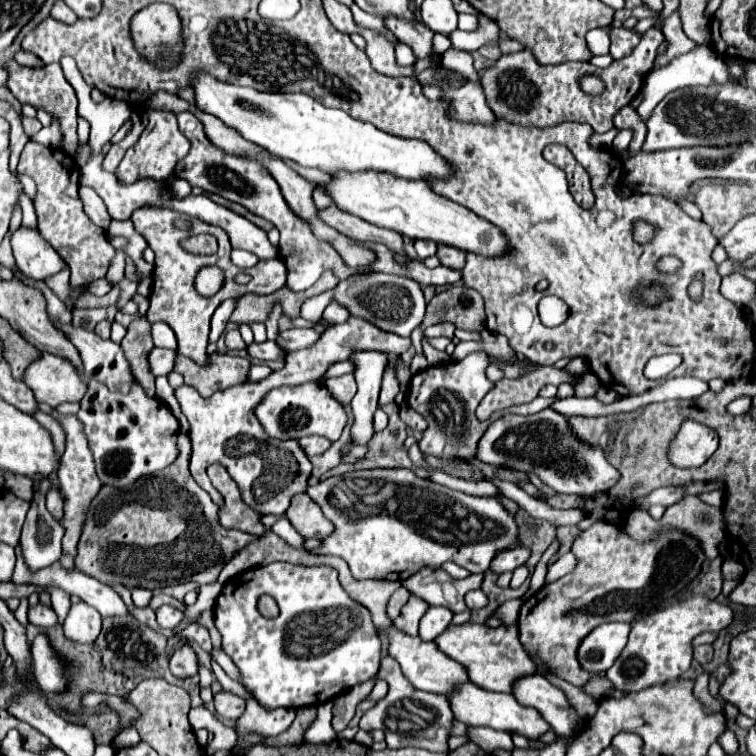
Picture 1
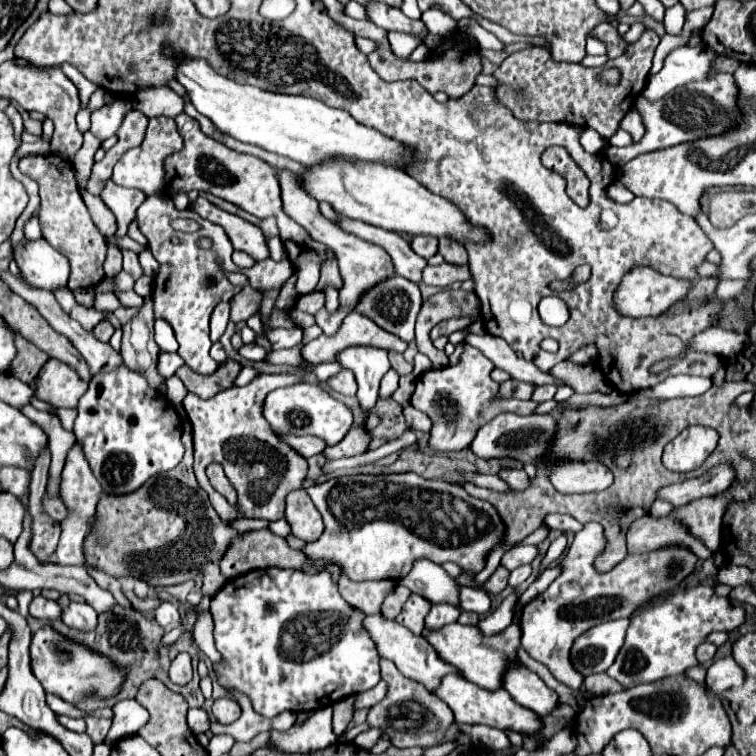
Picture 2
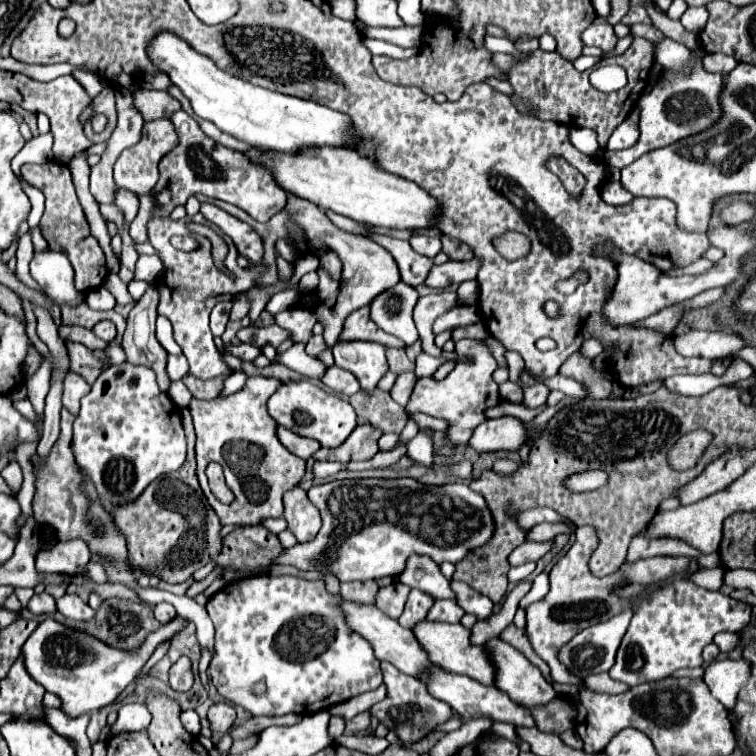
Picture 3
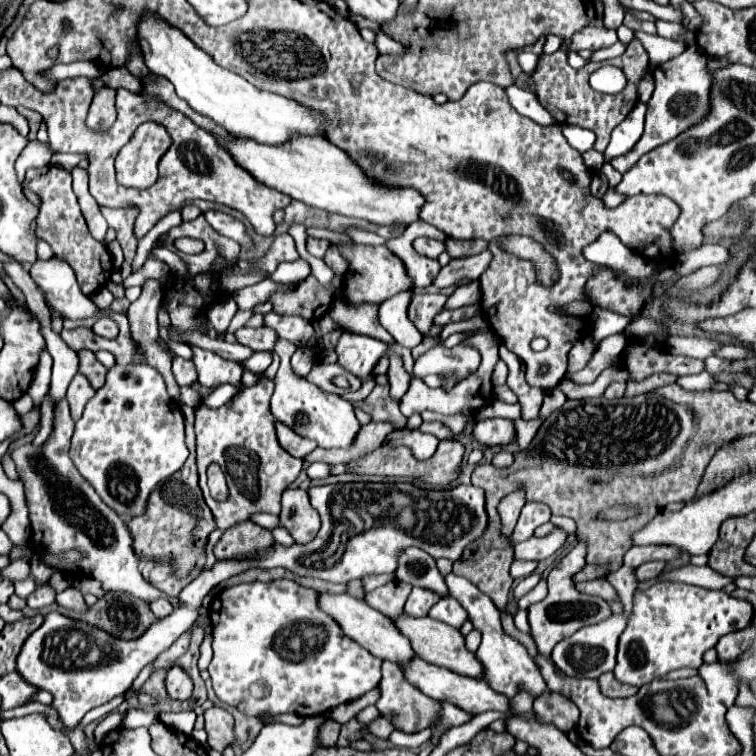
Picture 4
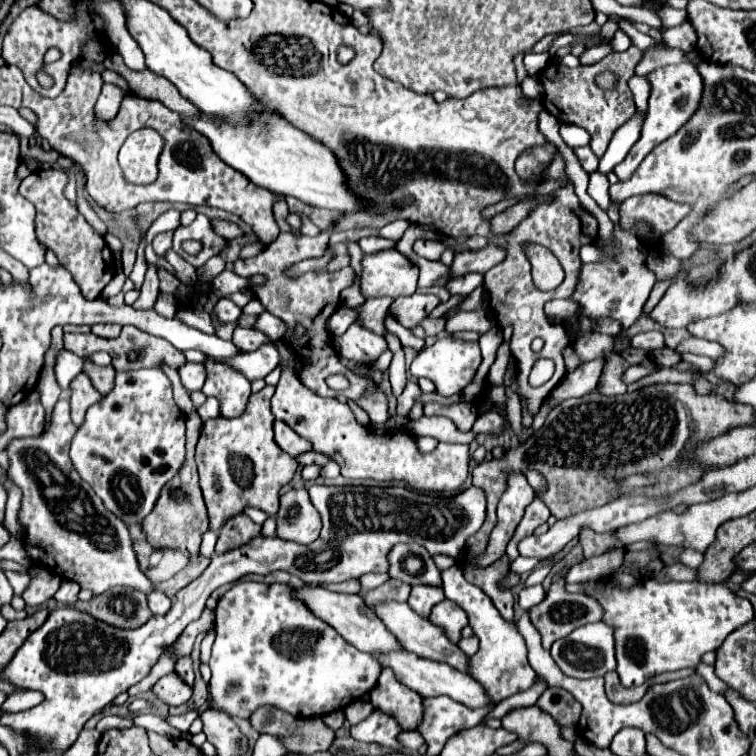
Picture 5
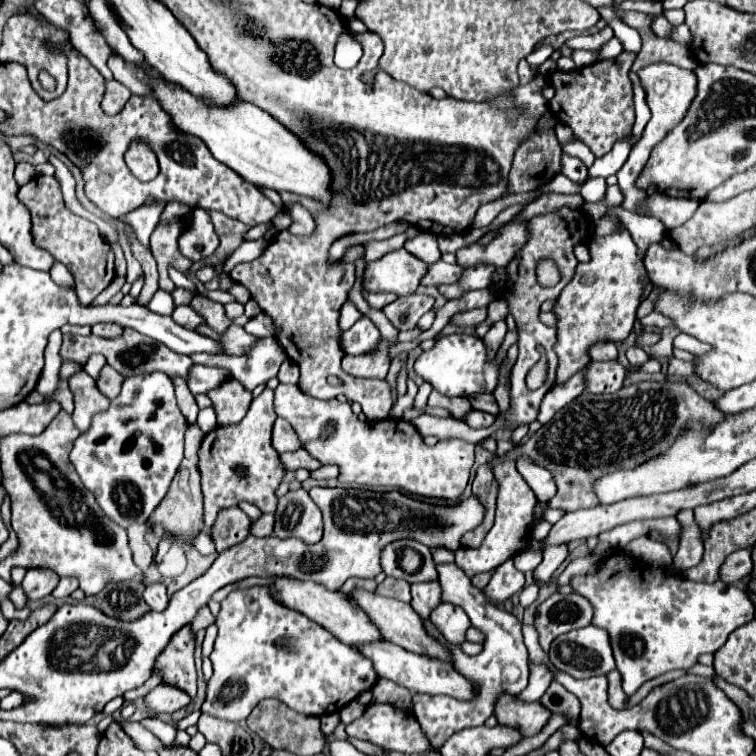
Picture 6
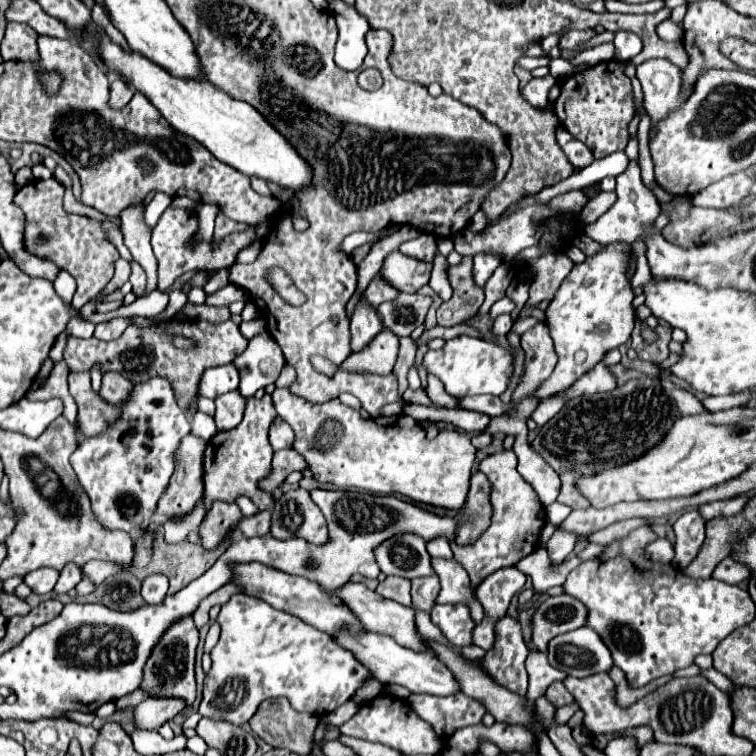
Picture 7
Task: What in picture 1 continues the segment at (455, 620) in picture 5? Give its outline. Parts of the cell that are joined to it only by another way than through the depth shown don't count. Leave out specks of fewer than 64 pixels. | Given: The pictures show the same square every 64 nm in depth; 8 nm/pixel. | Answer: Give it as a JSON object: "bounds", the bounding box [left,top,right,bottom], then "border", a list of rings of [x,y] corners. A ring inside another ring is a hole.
{"bounds":[420,606,452,640],"border":[[[440,606],[428,608],[428,612],[420,620],[420,638],[434,640],[448,628],[450,620],[452,620],[452,612],[448,608],[440,608]]]}

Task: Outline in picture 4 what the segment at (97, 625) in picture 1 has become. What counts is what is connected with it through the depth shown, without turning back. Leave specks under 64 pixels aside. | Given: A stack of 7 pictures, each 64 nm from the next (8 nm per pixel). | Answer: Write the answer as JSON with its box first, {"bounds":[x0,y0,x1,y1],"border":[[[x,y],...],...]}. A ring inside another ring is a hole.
{"bounds":[56,588,88,612],"border":[[[66,588],[64,592],[56,594],[56,604],[62,606],[62,608],[70,608],[70,610],[76,610],[76,612],[84,612],[88,606],[82,598],[82,594],[76,590],[76,588]]]}

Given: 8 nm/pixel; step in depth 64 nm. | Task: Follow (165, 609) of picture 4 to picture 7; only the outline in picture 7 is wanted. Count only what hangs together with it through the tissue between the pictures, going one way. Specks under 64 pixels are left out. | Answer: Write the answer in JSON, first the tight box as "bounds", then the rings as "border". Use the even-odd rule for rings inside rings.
{"bounds":[142,574,168,606],"border":[[[152,574],[142,582],[142,598],[146,604],[160,606],[168,592],[168,578],[162,574]]]}

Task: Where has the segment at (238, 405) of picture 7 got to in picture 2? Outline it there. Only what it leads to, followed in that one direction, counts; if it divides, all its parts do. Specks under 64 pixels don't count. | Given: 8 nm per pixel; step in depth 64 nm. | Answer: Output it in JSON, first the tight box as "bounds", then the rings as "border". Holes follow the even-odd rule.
{"bounds":[138,196,292,374],"border":[[[148,196],[148,200],[144,200],[144,204],[138,208],[138,218],[142,216],[144,222],[154,222],[154,256],[160,264],[160,270],[156,274],[156,286],[152,290],[152,300],[154,300],[154,316],[156,318],[162,318],[166,320],[174,334],[176,334],[176,340],[180,344],[178,348],[178,354],[184,358],[184,362],[194,370],[194,372],[200,372],[200,374],[212,374],[216,368],[218,368],[218,362],[210,358],[210,328],[208,328],[208,322],[210,322],[210,314],[212,310],[216,308],[218,302],[230,302],[242,288],[240,286],[234,286],[226,274],[228,272],[240,272],[240,268],[232,262],[232,244],[226,236],[226,232],[196,216],[194,212],[188,212],[188,210],[176,210],[176,206],[172,204],[170,198],[162,198],[162,196]],[[174,216],[188,216],[188,218],[194,218],[202,228],[194,234],[178,234],[176,230],[172,230],[170,226],[170,220]],[[200,236],[208,236],[214,240],[214,248],[210,250],[200,250],[196,246],[196,240]],[[172,238],[178,238],[180,242],[174,244]],[[266,258],[262,262],[256,262],[256,266],[242,270],[242,274],[248,276],[250,286],[258,292],[268,292],[268,290],[280,290],[286,280],[292,276],[292,266],[290,260],[274,262],[272,258]],[[206,280],[212,282],[212,286],[206,286]]]}

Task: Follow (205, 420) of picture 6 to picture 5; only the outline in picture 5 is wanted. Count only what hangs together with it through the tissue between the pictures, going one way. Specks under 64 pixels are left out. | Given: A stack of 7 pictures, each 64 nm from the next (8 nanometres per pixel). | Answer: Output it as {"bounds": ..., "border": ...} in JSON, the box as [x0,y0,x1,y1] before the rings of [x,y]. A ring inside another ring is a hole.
{"bounds":[198,396,220,420],"border":[[[208,396],[206,402],[198,408],[198,414],[200,414],[202,420],[208,420],[208,418],[216,416],[218,412],[220,412],[220,400],[218,398],[212,398],[212,396]]]}

